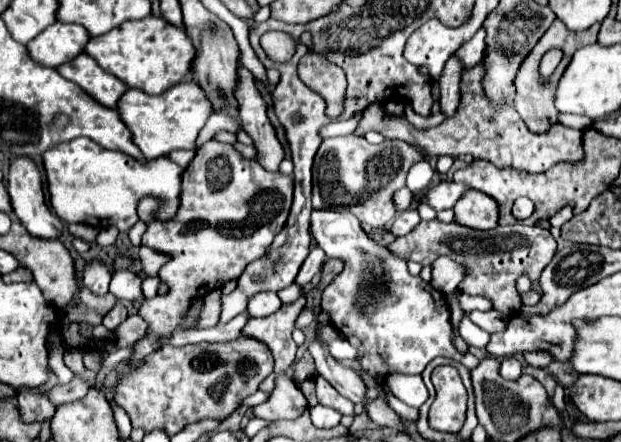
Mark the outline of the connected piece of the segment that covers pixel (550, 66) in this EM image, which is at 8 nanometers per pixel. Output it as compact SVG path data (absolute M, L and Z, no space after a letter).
M550 49L550 51L542 57L542 61L540 61L540 75L542 75L544 79L550 77L550 75L554 73L554 69L558 67L560 59L562 59L562 51L560 51L560 49Z

